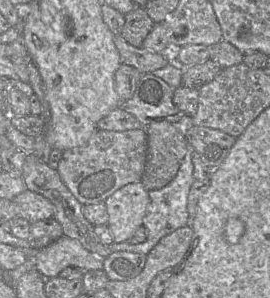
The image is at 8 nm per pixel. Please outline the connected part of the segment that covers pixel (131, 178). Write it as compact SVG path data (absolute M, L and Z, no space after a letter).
M145 128L126 131L97 129L83 146L63 151L58 173L82 205L104 202L123 186L139 182L146 166L147 134Z

